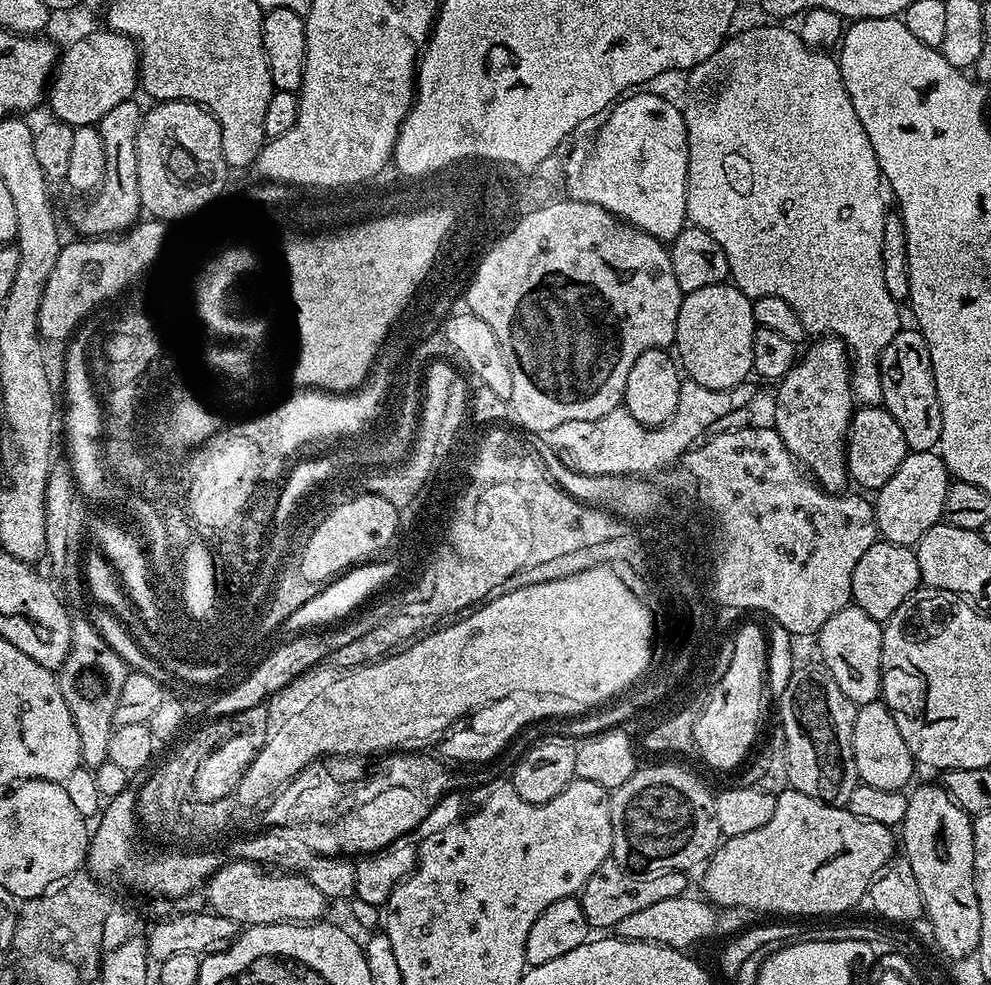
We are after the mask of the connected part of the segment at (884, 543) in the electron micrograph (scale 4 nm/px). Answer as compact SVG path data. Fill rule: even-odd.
M880 538L866 550L866 554L862 554L858 566L854 566L851 603L870 614L870 618L883 622L890 619L894 610L898 610L898 606L902 606L902 602L906 602L921 584L915 551L909 545Z

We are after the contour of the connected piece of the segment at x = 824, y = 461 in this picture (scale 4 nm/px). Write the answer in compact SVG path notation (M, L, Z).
M821 335L808 349L803 349L795 366L779 380L776 388L776 433L786 442L786 450L797 464L824 489L825 492L843 493L850 484L848 475L848 428L852 425L854 397L852 394L852 365L850 349L838 336Z

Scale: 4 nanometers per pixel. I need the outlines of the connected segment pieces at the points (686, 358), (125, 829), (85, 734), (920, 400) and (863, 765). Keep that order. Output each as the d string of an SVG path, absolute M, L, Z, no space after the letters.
M731 282L702 286L698 290L687 293L680 302L674 345L679 367L686 373L687 379L698 382L702 386L710 386L710 390L726 390L745 383L752 372L754 334L757 327L752 313L752 300L741 288Z
M129 782L126 790L107 797L102 811L95 821L90 832L88 841L88 858L86 868L89 868L95 879L109 880L112 884L125 884L136 892L153 892L156 896L188 896L205 887L212 876L223 868L226 863L226 856L223 852L202 852L206 850L192 850L196 852L144 852L140 845L140 834L142 835L141 823L137 817L137 804L139 802L138 788L135 783Z
M73 619L72 648L66 654L63 666L58 669L58 679L62 698L66 698L66 706L70 706L70 714L78 726L82 746L80 759L93 770L108 758L118 694L122 694L122 682L126 682L129 671L124 659L110 646L106 646L102 634L93 626L91 619Z
M904 326L890 338L890 346L886 346L880 355L883 407L887 408L894 422L902 426L909 452L931 452L940 443L942 410L930 362L931 353L923 334L915 327Z
M877 698L857 707L852 749L856 774L863 783L878 786L878 790L904 790L913 783L914 761L910 746L906 746L906 738L902 738L902 730L898 730L898 722L894 722L892 711L883 699Z

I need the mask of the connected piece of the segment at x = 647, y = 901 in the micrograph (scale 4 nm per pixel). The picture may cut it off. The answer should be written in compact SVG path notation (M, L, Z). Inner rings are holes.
M610 858L602 862L602 866L594 870L594 874L590 874L590 878L578 893L578 899L586 914L589 929L612 930L618 922L622 922L622 918L627 918L629 914L638 914L638 910L646 910L646 906L654 906L654 902L685 895L689 891L688 878L688 872L628 872Z

